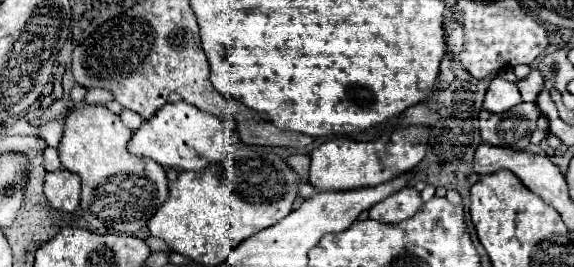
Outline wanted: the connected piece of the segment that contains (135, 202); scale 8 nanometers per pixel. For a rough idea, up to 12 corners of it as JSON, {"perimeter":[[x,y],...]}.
{"perimeter":[[104,105],[64,119],[64,169],[90,231],[134,235],[168,197]]}

